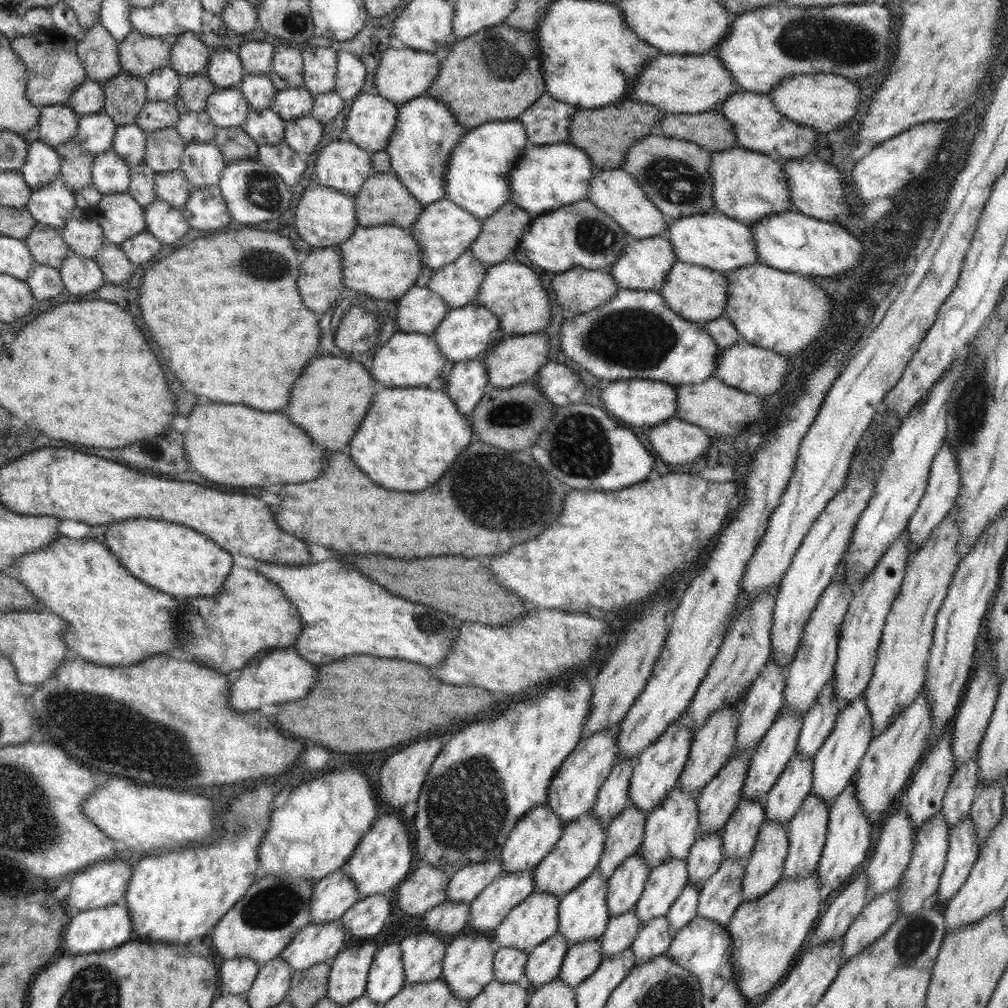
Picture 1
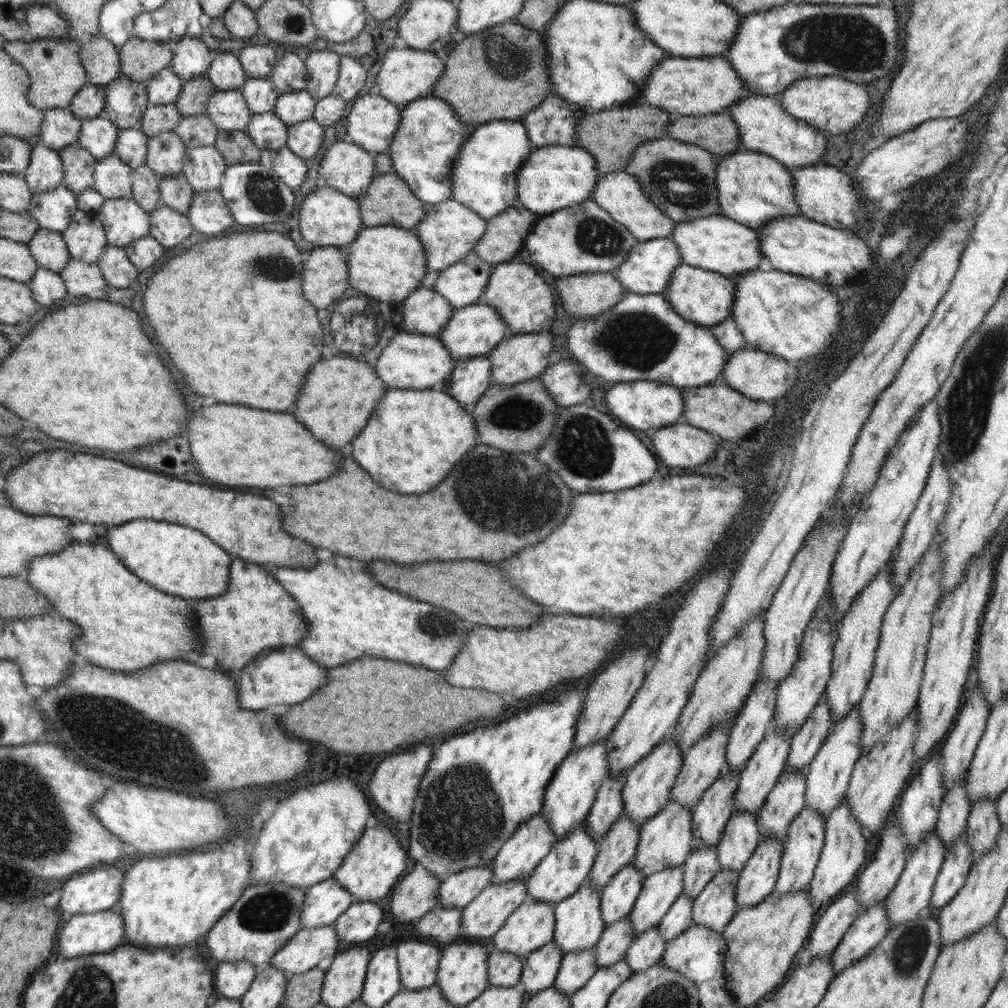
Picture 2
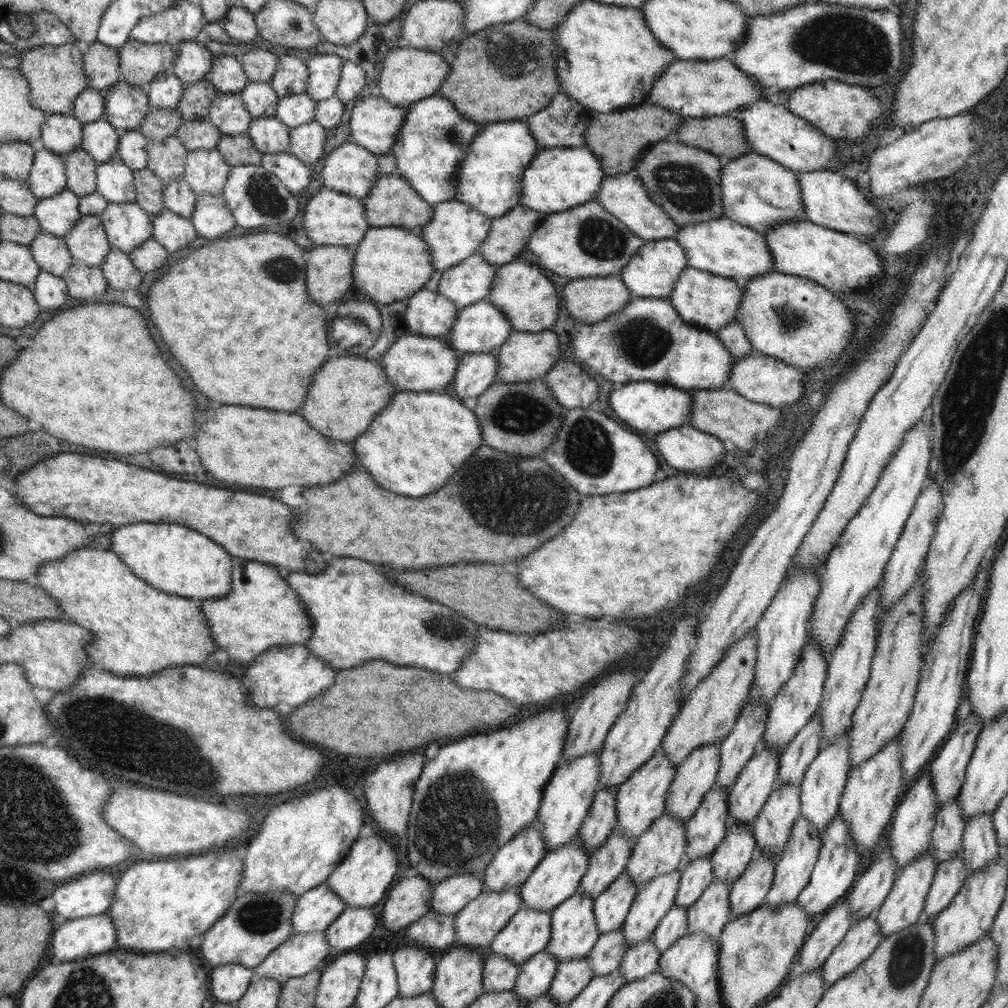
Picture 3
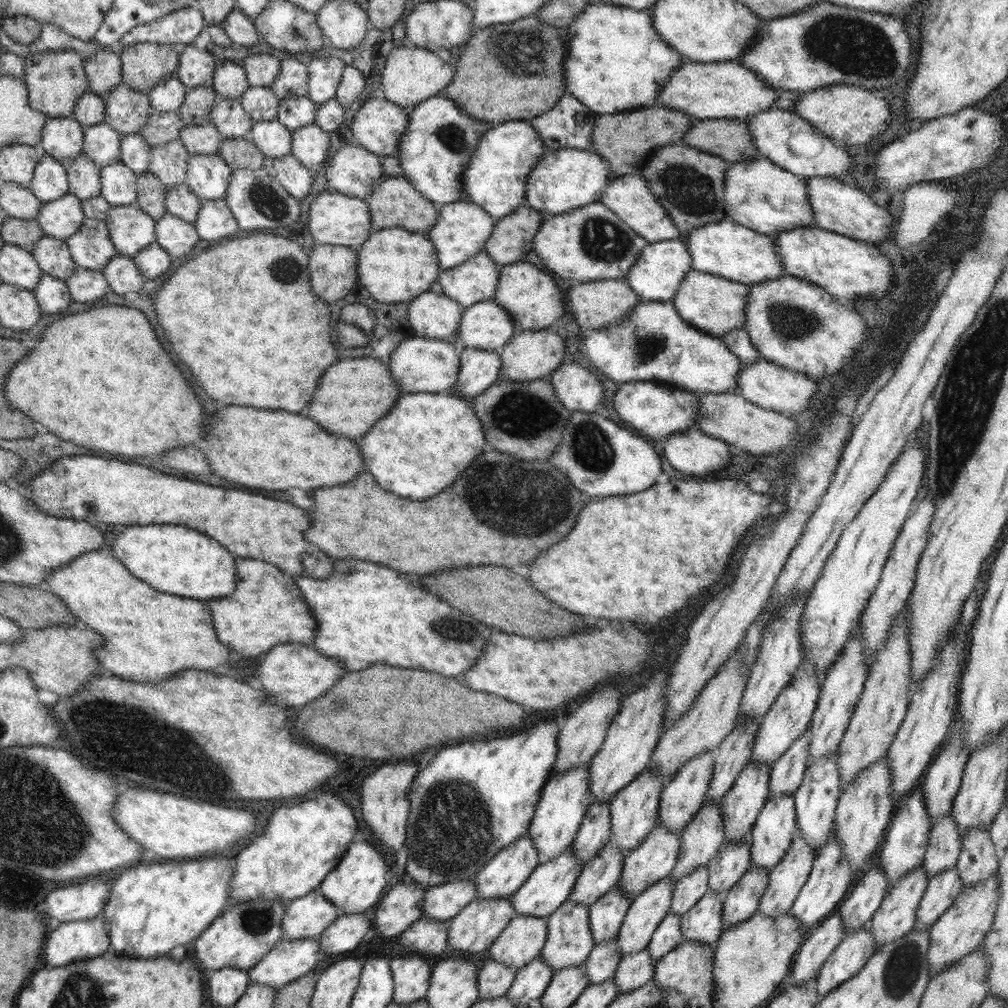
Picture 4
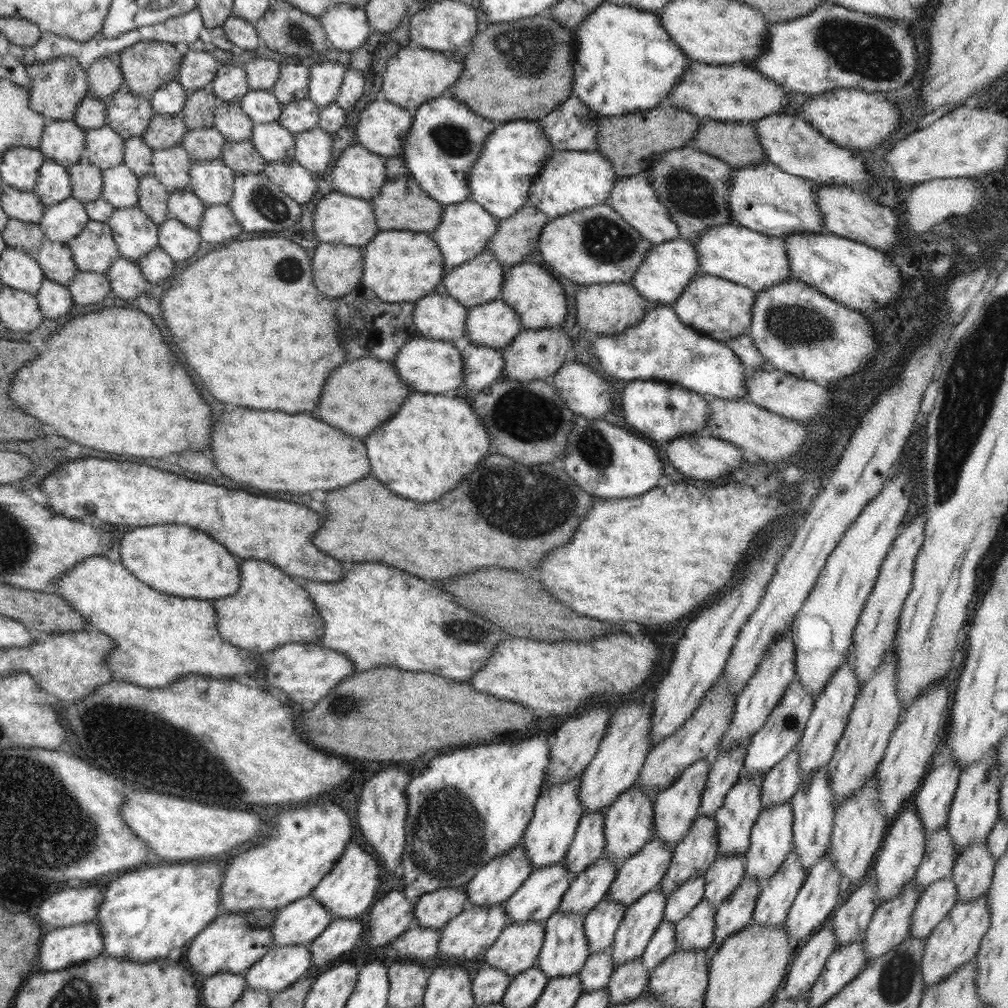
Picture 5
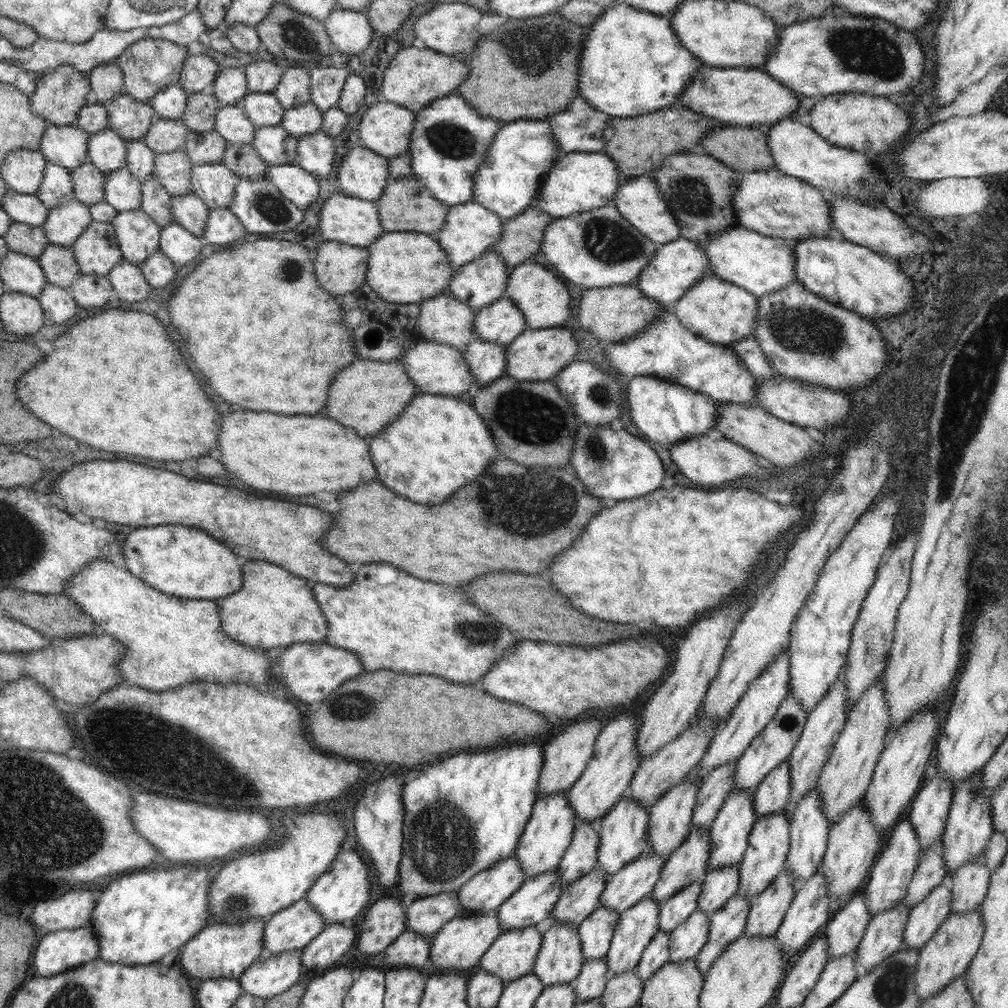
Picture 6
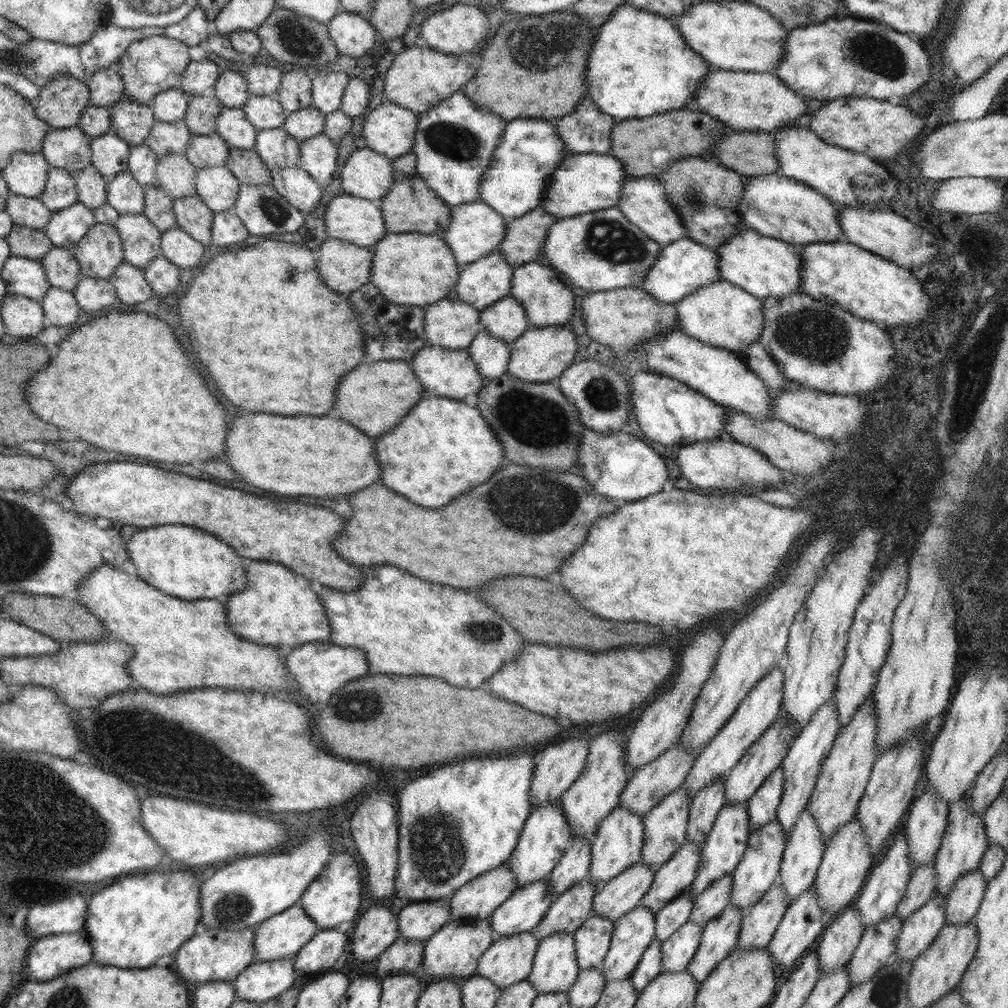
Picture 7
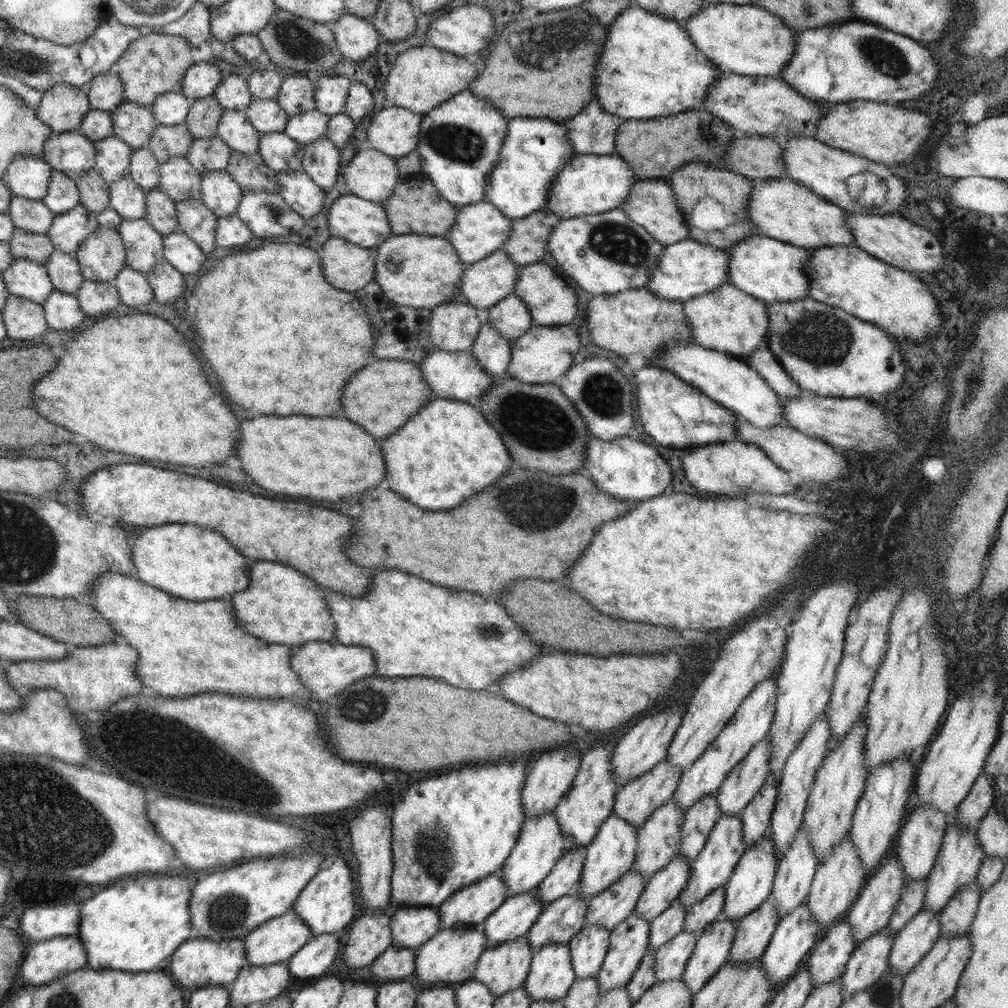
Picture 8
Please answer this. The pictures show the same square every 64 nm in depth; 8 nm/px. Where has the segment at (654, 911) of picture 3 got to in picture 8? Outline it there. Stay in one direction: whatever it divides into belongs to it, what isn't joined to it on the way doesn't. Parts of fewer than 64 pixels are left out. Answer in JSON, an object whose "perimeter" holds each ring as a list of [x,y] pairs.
{"perimeter":[[[630,914],[630,917],[620,922],[611,931],[604,962],[595,976],[601,994],[607,990],[611,990],[611,988],[622,988],[628,984],[628,981],[640,966],[644,955],[649,952],[647,949],[649,945],[649,930],[650,923],[648,921]]]}

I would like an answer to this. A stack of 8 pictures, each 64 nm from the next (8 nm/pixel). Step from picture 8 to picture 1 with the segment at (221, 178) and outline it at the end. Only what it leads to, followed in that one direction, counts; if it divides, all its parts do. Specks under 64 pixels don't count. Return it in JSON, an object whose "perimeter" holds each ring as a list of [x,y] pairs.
{"perimeter":[[[186,143],[179,169],[194,186],[219,184],[226,165],[222,151],[214,144]]]}

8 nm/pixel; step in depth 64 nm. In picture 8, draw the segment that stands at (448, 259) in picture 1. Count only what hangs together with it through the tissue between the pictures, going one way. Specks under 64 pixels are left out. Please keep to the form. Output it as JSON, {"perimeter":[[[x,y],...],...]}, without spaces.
{"perimeter":[[[482,200],[476,204],[457,208],[456,220],[451,228],[448,240],[455,248],[459,259],[466,266],[469,266],[490,256],[495,250],[502,249],[511,232],[511,219],[504,216],[493,204]]]}

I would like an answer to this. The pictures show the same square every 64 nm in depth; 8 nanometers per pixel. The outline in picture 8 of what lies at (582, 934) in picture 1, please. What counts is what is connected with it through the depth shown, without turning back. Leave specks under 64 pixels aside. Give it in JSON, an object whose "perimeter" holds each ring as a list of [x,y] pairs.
{"perimeter":[[[549,942],[533,953],[531,965],[523,987],[533,1002],[561,1000],[577,979],[572,968],[569,942]]]}

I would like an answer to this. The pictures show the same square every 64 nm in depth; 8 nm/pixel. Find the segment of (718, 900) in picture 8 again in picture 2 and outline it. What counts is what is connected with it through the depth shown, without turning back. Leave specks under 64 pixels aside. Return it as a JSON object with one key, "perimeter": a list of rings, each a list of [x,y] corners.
{"perimeter":[[[758,811],[734,812],[718,842],[718,864],[723,870],[741,871],[760,843]]]}

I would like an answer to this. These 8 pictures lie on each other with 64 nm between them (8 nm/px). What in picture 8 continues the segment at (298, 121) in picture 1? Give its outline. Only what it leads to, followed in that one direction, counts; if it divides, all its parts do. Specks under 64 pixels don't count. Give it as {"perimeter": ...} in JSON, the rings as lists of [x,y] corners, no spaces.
{"perimeter":[[[326,136],[303,146],[302,170],[326,192],[336,184],[340,172],[340,151]]]}

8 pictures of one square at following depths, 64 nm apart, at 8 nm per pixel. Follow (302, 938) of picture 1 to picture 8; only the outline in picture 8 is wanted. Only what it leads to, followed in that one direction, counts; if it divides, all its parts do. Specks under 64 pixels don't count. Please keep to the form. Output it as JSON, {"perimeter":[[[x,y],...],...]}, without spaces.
{"perimeter":[[[286,962],[242,967],[229,989],[230,1003],[259,1007],[284,992],[292,976]]]}

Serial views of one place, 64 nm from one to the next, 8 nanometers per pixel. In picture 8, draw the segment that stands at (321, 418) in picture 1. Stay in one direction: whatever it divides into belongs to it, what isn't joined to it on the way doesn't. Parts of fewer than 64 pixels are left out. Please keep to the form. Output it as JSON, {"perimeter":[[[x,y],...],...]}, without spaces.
{"perimeter":[[[380,359],[366,364],[352,376],[344,388],[346,418],[360,424],[370,436],[386,438],[402,428],[424,405],[431,400],[431,388],[424,380],[416,363],[406,360]]]}

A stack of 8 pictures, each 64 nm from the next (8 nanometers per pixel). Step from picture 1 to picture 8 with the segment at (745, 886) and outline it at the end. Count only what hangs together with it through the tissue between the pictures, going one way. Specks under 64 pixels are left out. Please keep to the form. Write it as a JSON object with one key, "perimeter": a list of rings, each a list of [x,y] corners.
{"perimeter":[[[720,917],[699,934],[681,979],[696,994],[726,963],[737,922]]]}

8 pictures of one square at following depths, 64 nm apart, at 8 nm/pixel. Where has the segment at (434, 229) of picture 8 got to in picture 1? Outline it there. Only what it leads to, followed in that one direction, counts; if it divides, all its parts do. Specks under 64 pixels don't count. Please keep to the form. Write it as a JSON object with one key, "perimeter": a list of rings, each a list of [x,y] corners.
{"perimeter":[[[374,172],[353,196],[353,201],[358,224],[363,227],[392,225],[409,230],[424,207],[393,172]]]}

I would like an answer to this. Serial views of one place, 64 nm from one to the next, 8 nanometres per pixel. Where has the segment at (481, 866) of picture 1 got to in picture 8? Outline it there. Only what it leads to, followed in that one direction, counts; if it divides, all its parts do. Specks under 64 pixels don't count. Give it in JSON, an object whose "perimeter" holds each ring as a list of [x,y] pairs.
{"perimeter":[[[403,906],[391,918],[391,946],[396,948],[418,949],[440,930],[437,906]]]}

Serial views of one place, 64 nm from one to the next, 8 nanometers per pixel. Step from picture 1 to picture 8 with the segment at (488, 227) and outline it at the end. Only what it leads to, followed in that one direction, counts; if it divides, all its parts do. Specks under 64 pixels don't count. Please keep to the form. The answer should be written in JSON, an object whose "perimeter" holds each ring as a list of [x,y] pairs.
{"perimeter":[[[544,208],[521,218],[511,219],[512,232],[503,249],[518,267],[541,262],[549,252],[552,229],[561,218]]]}

